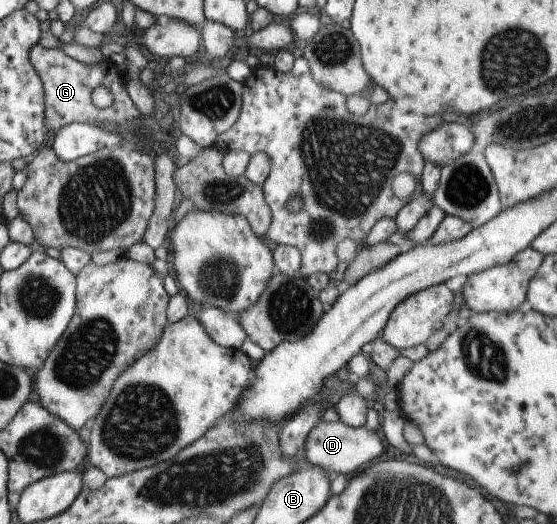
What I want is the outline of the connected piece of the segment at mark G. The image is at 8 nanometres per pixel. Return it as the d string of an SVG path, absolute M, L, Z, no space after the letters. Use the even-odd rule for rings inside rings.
M42 45L32 46L29 53L36 73L41 77L45 89L45 124L47 131L57 133L63 127L73 123L98 124L104 128L118 129L124 123L137 118L138 109L126 94L126 84L122 80L124 71L118 69L116 63L103 59L94 65L84 65L61 50L49 50ZM98 87L106 87L113 95L113 103L107 108L94 105L92 93Z

